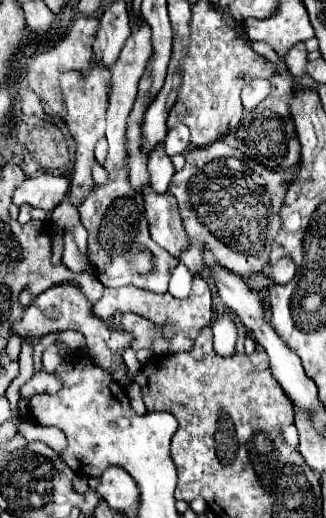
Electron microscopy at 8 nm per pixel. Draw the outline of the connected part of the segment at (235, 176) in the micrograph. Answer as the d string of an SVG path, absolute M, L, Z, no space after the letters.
M221 139L207 147L187 151L185 167L177 171L169 183L169 193L177 199L179 215L191 243L183 255L179 255L179 263L183 263L191 275L203 273L207 269L203 251L209 249L219 265L241 277L263 273L269 263L271 239L275 239L279 231L279 207L295 175L297 171L273 175Z

